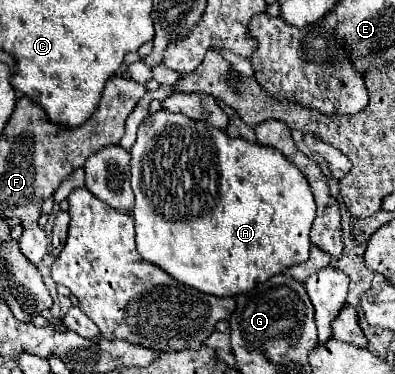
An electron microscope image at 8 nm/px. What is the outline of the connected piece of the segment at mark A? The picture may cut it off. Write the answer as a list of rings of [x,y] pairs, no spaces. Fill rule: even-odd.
[[[159,110],[149,115],[146,121],[138,127],[138,139],[132,145],[132,191],[136,195],[136,203],[132,209],[132,217],[136,221],[136,245],[140,255],[176,277],[180,283],[186,283],[202,293],[208,295],[220,295],[220,297],[234,297],[238,293],[244,293],[252,289],[256,283],[266,281],[268,277],[274,277],[282,273],[284,269],[304,263],[308,259],[310,251],[310,227],[316,217],[316,205],[314,197],[310,193],[310,185],[306,183],[304,175],[284,157],[280,151],[272,147],[264,147],[258,143],[250,143],[242,137],[228,137],[222,129],[216,129],[204,121],[188,121],[181,113],[172,113],[166,110]]]

